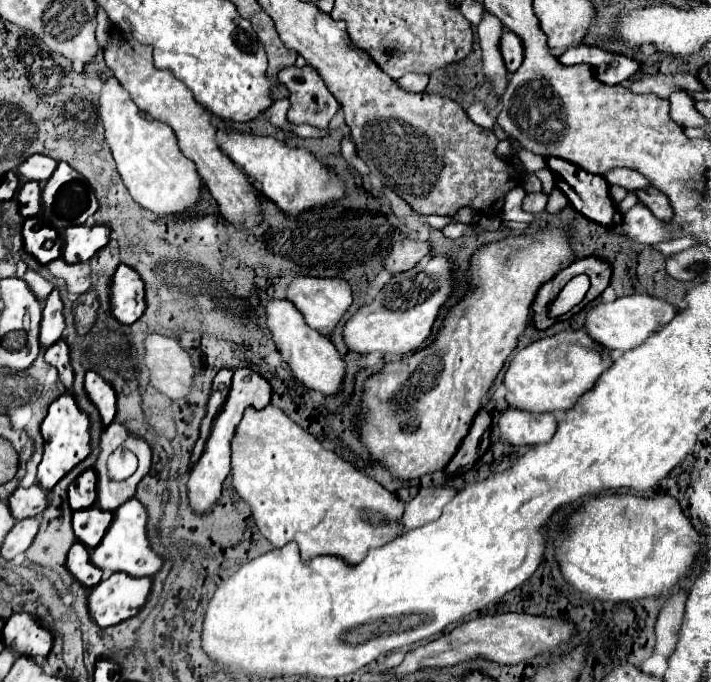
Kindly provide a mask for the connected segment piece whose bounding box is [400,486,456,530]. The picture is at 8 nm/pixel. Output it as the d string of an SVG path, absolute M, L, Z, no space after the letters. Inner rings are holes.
M448 486L420 488L418 496L406 504L400 526L404 530L414 530L418 526L424 526L424 524L436 520L442 514L442 508L454 498L454 494L456 494L456 490L448 488Z

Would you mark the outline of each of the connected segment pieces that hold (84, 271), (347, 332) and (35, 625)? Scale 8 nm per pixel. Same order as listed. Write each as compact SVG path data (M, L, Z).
M58 258L58 260L52 260L48 264L48 270L50 270L52 276L62 278L66 282L68 292L74 294L74 296L84 294L90 286L90 268L88 268L86 262L66 264L62 258Z
M436 256L436 258L428 258L422 262L422 266L414 266L412 270L408 272L402 272L402 274L396 274L374 298L372 304L366 304L362 308L358 308L352 318L344 324L344 330L342 330L342 338L344 338L344 344L348 346L350 352L358 352L358 354L372 354L372 352L380 352L382 356L388 356L388 358L394 358L394 356L402 356L402 354L408 354L412 350L418 350L426 338L430 336L430 330L432 330L432 324L436 320L436 314L440 310L440 306L448 300L450 292L452 292L454 284L452 284L452 278L450 278L450 260L446 256Z
M14 614L4 630L2 630L2 638L4 638L4 646L12 648L16 658L26 656L26 658L46 658L52 646L52 634L46 632L40 622L26 614Z

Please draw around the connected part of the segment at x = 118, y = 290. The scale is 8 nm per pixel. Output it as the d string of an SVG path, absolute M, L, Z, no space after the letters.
M120 264L110 280L110 314L120 324L132 324L144 308L144 282L130 266Z

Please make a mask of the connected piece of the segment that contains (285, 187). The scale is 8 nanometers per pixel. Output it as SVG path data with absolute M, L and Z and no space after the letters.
M234 130L228 132L220 148L236 166L248 174L250 182L258 186L258 190L276 202L286 214L300 214L306 208L326 206L342 198L344 182L304 148L288 148L284 142L272 136L252 138Z

